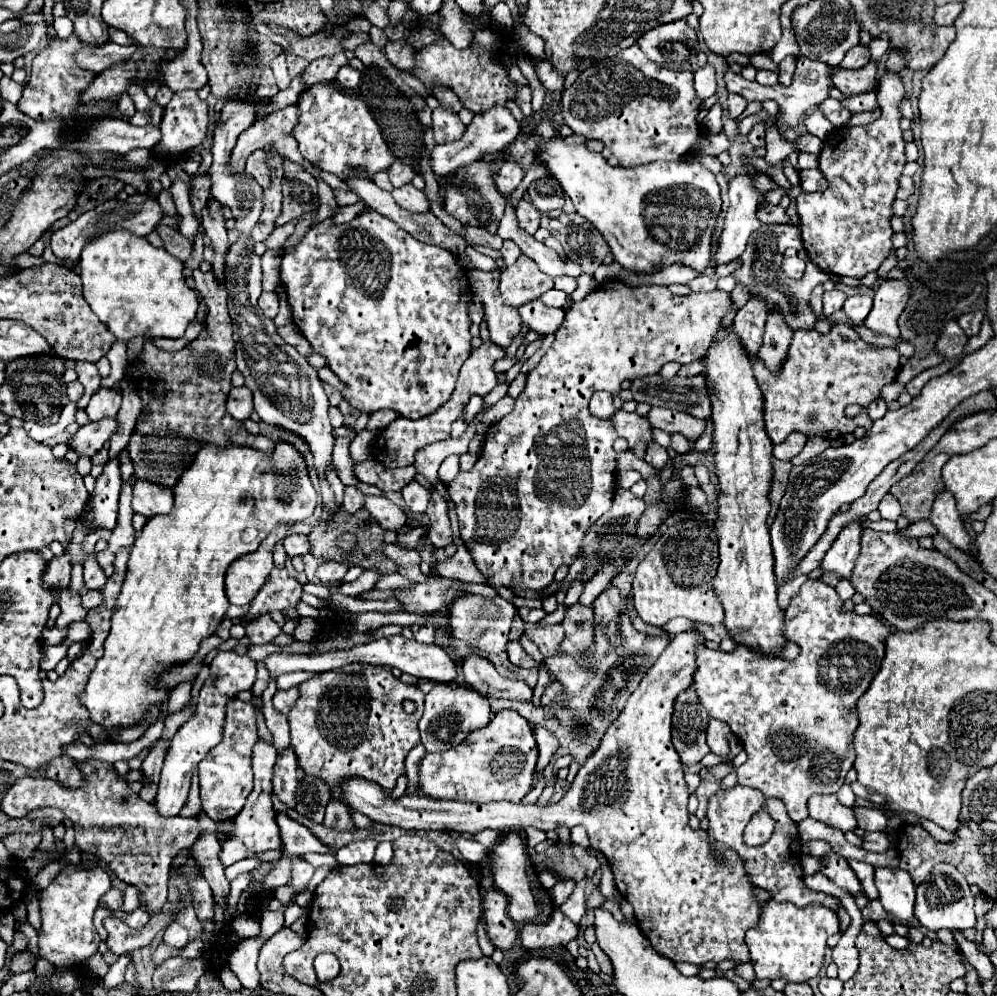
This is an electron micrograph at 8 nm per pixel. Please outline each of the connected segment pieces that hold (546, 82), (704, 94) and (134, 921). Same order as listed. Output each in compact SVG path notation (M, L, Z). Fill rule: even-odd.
M541 61L539 65L535 65L535 71L537 71L537 77L545 89L551 89L551 91L563 89L565 75L561 75L561 71L557 71L549 61Z
M711 65L701 67L701 71L695 71L695 91L699 93L701 99L707 99L717 91L715 69Z
M138 907L123 918L122 921L133 929L141 930L148 923L149 919L150 914L143 907Z

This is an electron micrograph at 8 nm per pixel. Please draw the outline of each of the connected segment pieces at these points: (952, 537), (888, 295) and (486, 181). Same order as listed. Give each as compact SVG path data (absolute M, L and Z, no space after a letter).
M943 491L941 495L937 495L929 521L939 529L939 535L947 537L961 551L969 553L971 539L965 533L965 527L961 523L961 515L959 515L957 505L955 505L955 497L949 491Z
M885 279L885 283L881 283L881 287L877 289L873 309L865 319L865 325L875 333L887 333L897 339L899 337L897 319L905 309L909 297L911 289L905 283L895 279Z
M487 161L469 163L465 167L459 167L447 179L449 179L449 187L445 189L445 211L455 219L459 219L463 225L473 225L487 229L489 233L497 233L501 215L505 211L505 197L497 191L489 163Z

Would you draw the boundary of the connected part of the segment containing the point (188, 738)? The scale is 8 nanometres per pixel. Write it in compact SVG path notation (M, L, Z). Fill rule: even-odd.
M219 651L215 659L211 661L211 673L207 681L201 687L199 701L197 701L197 715L191 717L173 737L171 747L165 755L159 791L155 797L155 805L159 815L163 817L175 817L179 815L181 807L187 801L189 785L191 785L191 771L199 765L199 761L221 741L221 729L225 723L225 705L229 699L233 699L239 691L251 689L255 683L255 661L247 655L237 655L235 651Z

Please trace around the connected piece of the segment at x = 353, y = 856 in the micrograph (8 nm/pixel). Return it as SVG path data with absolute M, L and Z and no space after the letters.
M353 841L347 847L339 849L335 859L339 865L357 865L357 863L367 863L373 861L375 855L375 841Z

